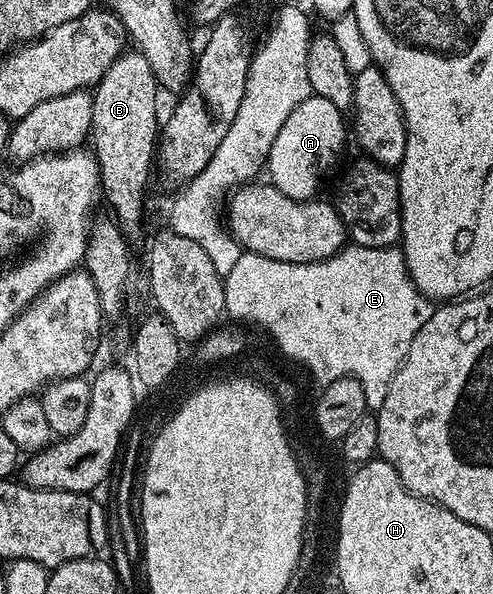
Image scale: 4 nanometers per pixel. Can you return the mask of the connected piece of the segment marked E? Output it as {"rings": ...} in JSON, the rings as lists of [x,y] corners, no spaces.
{"rings":[[[354,243],[346,244],[341,252],[333,257],[328,257],[315,263],[283,263],[279,259],[267,259],[258,253],[242,251],[239,259],[236,260],[235,267],[231,272],[223,277],[225,287],[225,313],[233,316],[237,321],[246,321],[249,325],[258,325],[261,329],[269,332],[269,337],[286,353],[290,362],[302,365],[315,380],[321,381],[322,386],[330,385],[335,379],[340,377],[353,377],[363,387],[365,396],[365,408],[369,411],[375,411],[383,407],[383,399],[387,399],[387,387],[391,379],[397,374],[397,369],[405,362],[407,351],[411,347],[411,339],[419,335],[419,327],[431,319],[435,305],[425,294],[420,293],[411,279],[411,275],[405,266],[405,254],[400,248],[383,246],[359,246]]]}

